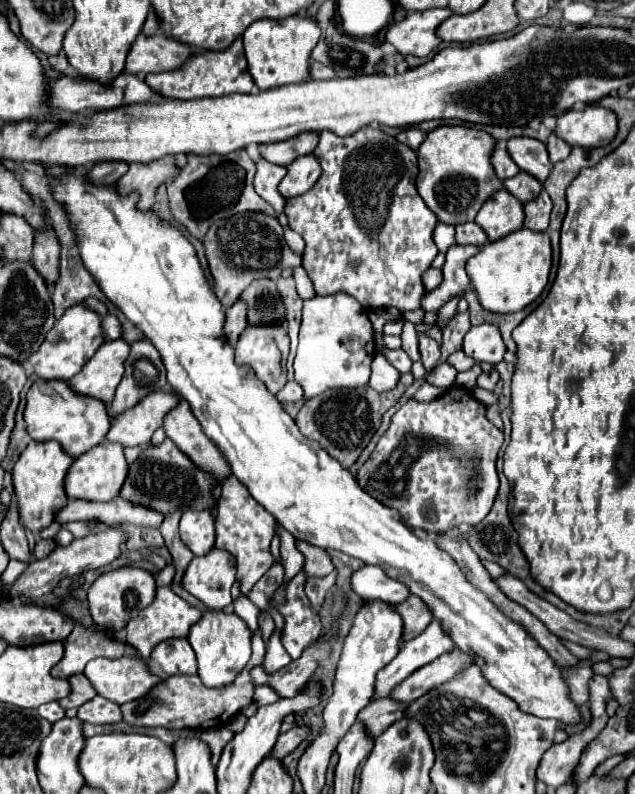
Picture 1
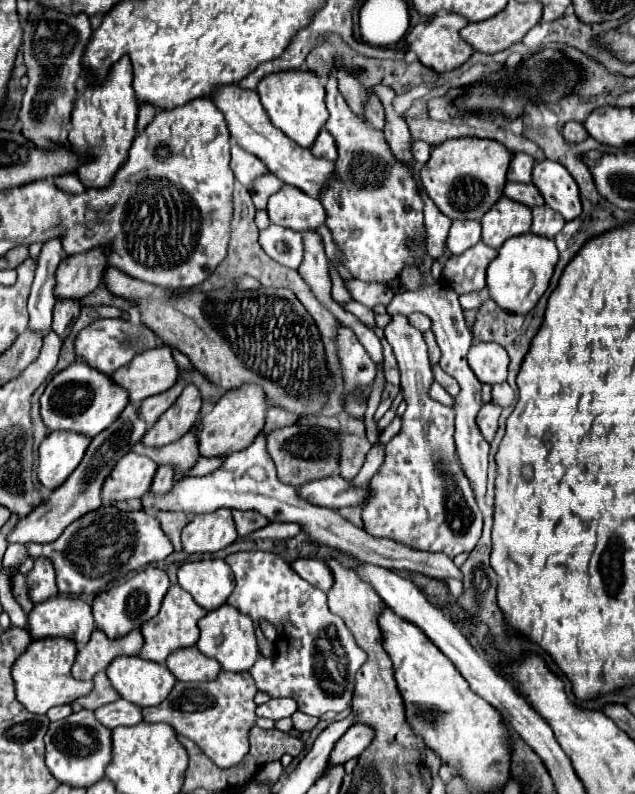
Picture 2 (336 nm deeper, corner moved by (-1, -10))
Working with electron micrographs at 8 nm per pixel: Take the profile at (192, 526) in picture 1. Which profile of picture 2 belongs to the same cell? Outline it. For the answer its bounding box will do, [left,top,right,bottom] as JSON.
[182,508,238,552]

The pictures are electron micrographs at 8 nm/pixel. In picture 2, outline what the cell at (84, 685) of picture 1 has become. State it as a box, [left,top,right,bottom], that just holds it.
[78,672,120,710]

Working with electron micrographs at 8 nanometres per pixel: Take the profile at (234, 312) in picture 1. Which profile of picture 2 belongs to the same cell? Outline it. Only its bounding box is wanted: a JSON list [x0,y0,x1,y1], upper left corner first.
[132,432,198,478]

